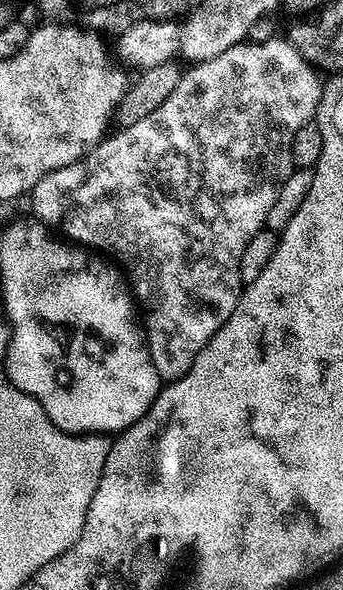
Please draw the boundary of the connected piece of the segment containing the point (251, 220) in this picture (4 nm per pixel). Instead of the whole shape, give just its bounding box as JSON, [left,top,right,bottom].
[29,36,323,380]

